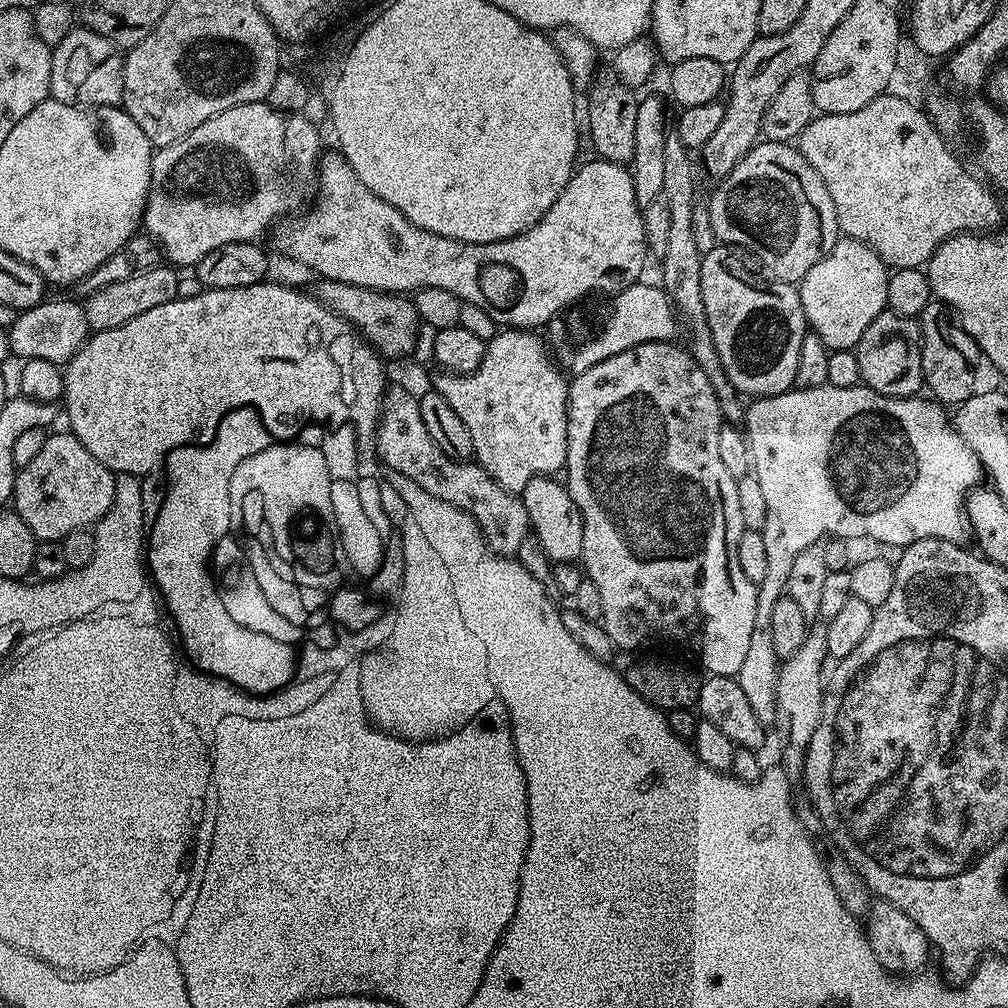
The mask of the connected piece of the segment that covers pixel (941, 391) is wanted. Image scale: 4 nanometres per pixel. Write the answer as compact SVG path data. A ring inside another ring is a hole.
M929 302L918 318L920 330L920 371L926 388L933 392L941 405L959 406L976 391L976 360L978 349L950 315L949 309L939 302Z

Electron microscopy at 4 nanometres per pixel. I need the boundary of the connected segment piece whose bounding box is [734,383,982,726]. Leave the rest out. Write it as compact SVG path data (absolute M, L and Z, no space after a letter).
M824 384L821 388L801 388L797 387L795 390L789 390L778 394L777 396L766 396L763 398L756 398L751 401L752 404L748 408L748 413L744 416L744 424L742 423L742 431L748 442L748 459L750 461L750 472L751 475L756 477L758 482L759 489L762 490L762 499L766 502L766 522L763 526L760 527L759 533L762 538L762 543L764 550L766 550L766 578L761 582L754 592L754 607L756 609L756 629L754 634L750 634L750 646L746 653L746 659L742 662L742 670L734 677L740 685L742 686L742 694L746 694L746 702L750 702L750 710L756 716L756 721L762 726L768 726L773 723L775 718L775 686L776 686L776 676L778 669L778 657L774 654L774 642L770 639L770 610L774 610L774 602L778 602L780 597L785 595L786 589L788 587L788 575L790 574L790 566L794 566L794 558L802 550L807 548L815 548L821 543L820 539L823 536L832 536L828 538L835 538L840 542L853 542L852 540L873 540L876 544L893 544L896 547L896 550L903 550L908 547L909 544L918 542L919 540L951 540L955 541L956 537L956 523L961 523L962 513L964 512L964 501L968 499L969 492L973 488L977 487L982 480L982 469L980 466L980 460L977 459L976 455L973 454L971 448L969 448L968 443L961 438L960 433L956 431L955 427L950 423L949 417L948 420L944 417L945 409L941 407L939 403L931 402L932 404L927 404L926 401L920 400L916 396L883 396L878 394L874 390L863 386L857 386L854 388L839 388L833 384Z

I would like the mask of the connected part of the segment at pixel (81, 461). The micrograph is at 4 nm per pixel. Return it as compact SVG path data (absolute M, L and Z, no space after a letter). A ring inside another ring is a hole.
M64 432L58 433L57 436L49 435L42 450L38 450L38 455L34 457L34 462L19 469L16 474L14 510L24 518L25 526L40 542L59 542L72 532L95 525L112 509L112 504L116 501L118 485L114 473L108 468L99 467L96 461L89 457L88 451L77 436Z

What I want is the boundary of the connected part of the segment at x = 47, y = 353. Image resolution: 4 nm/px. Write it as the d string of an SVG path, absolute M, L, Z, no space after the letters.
M48 298L35 308L21 311L7 329L7 334L11 355L17 356L18 361L45 360L51 364L66 366L88 339L90 329L84 318L83 303Z

